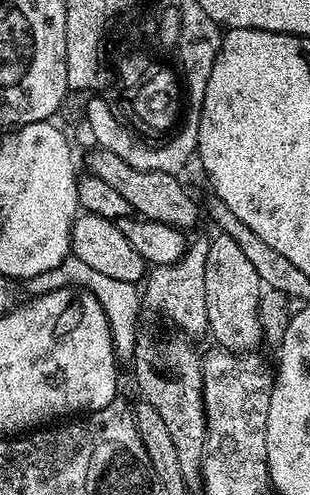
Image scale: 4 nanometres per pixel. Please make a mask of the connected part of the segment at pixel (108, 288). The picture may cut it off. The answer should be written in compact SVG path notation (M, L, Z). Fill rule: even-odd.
M72 255L65 257L59 267L41 275L30 277L25 285L36 291L36 294L47 294L53 290L63 288L82 289L95 295L101 305L101 310L109 320L109 330L113 340L113 352L118 362L129 363L133 360L133 345L137 342L139 328L137 329L137 316L143 313L143 297L138 286L134 283L123 283L119 279L111 279L111 275L99 275L87 263Z

